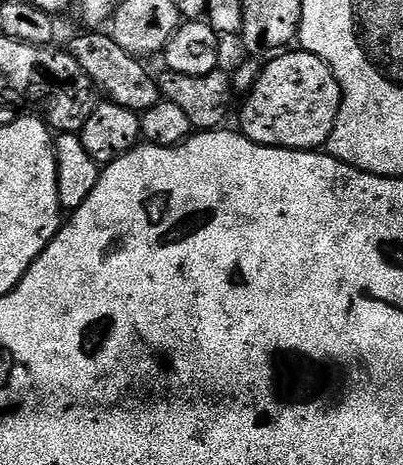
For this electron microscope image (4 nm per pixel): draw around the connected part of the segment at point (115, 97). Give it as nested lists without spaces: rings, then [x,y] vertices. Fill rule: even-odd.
[[[85,30],[82,36],[75,37],[67,44],[67,51],[73,55],[75,62],[79,62],[79,66],[83,66],[87,78],[91,78],[98,93],[108,103],[118,104],[140,114],[162,99],[155,76],[141,65],[144,63],[138,57],[127,54],[127,50],[123,50],[123,46],[119,46],[119,42],[115,42],[108,31]]]

